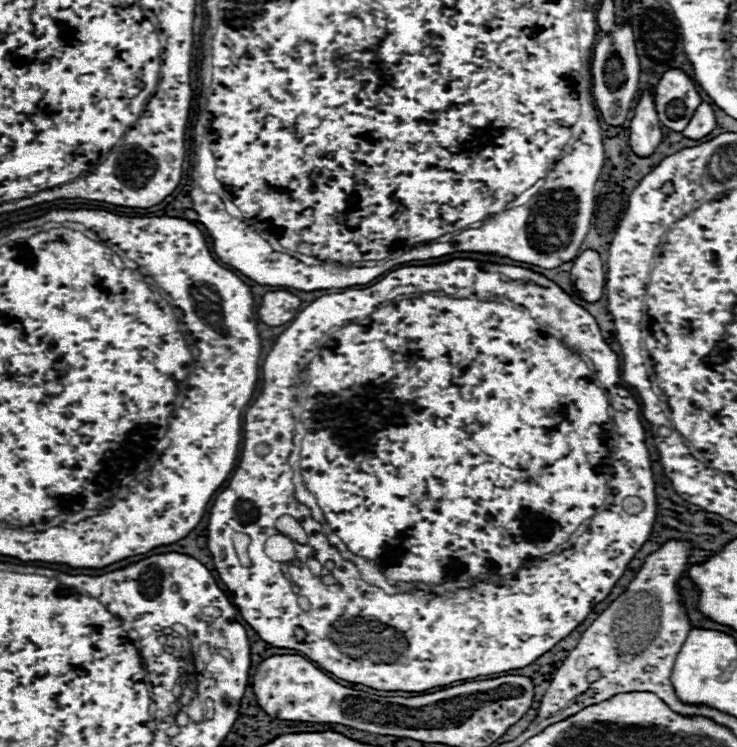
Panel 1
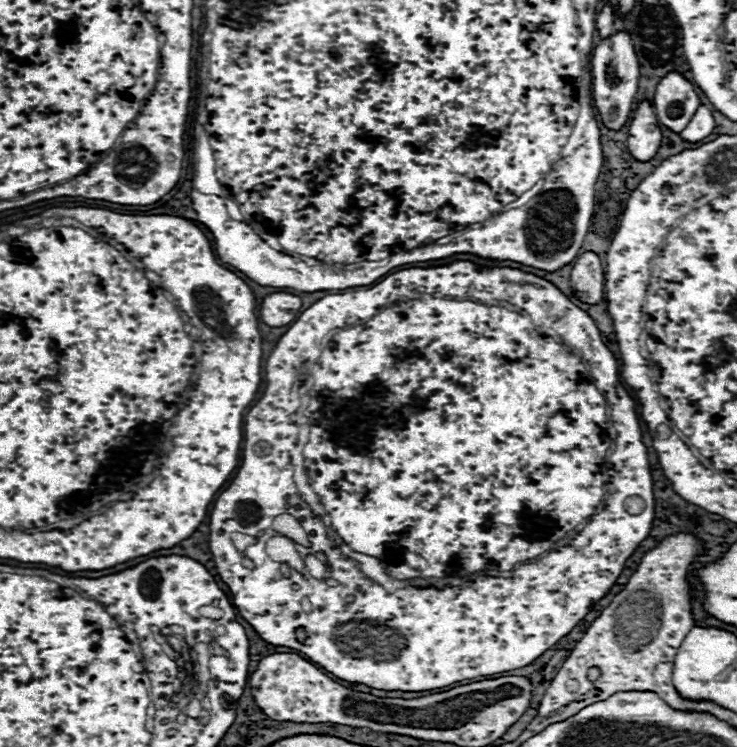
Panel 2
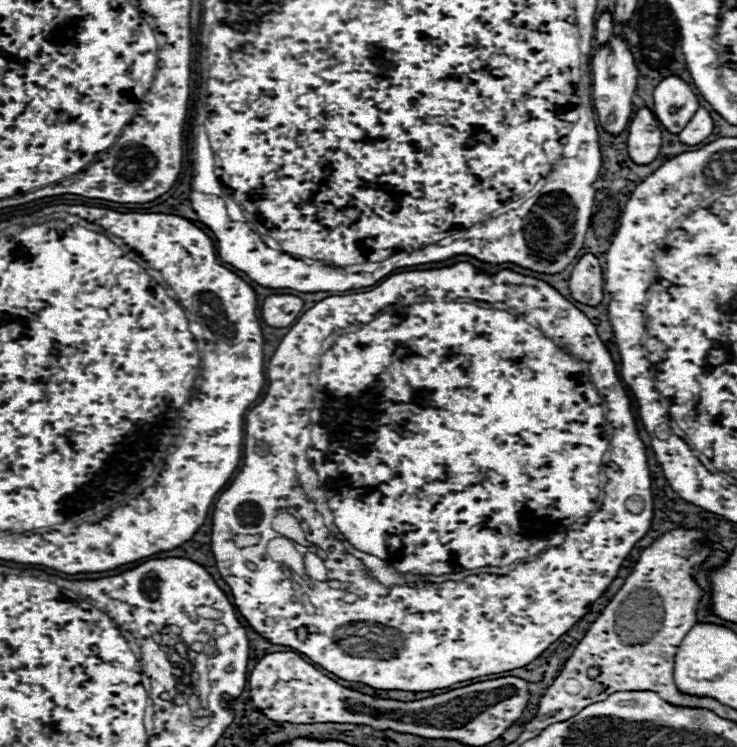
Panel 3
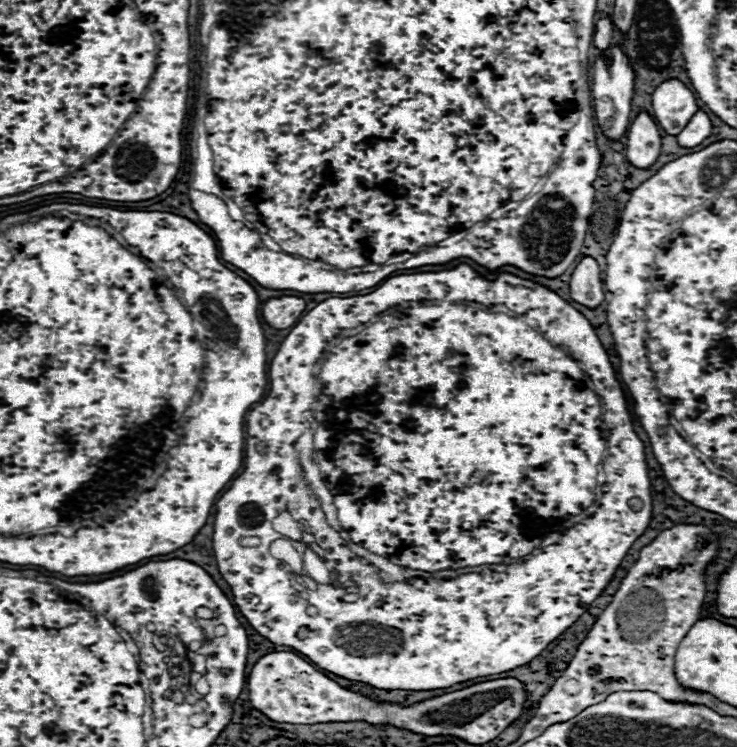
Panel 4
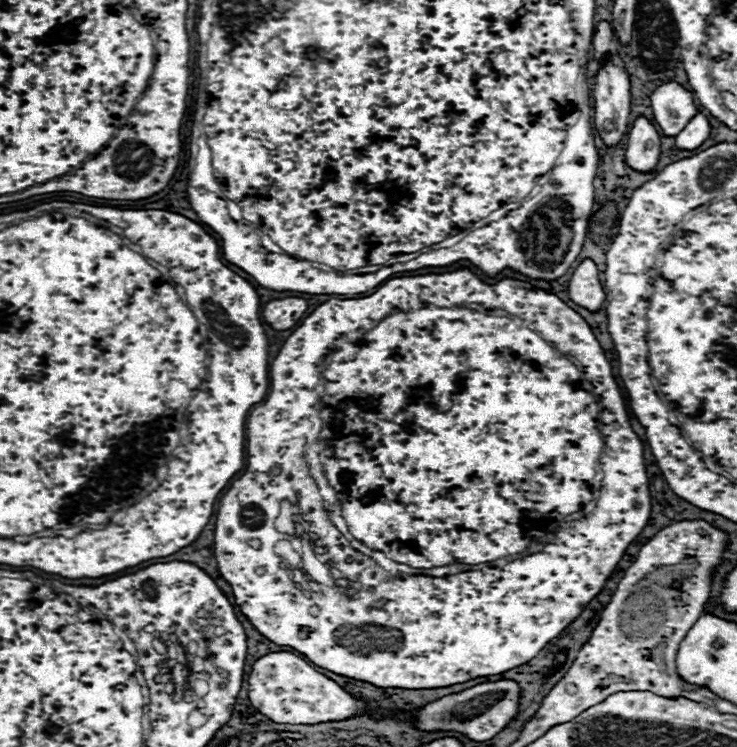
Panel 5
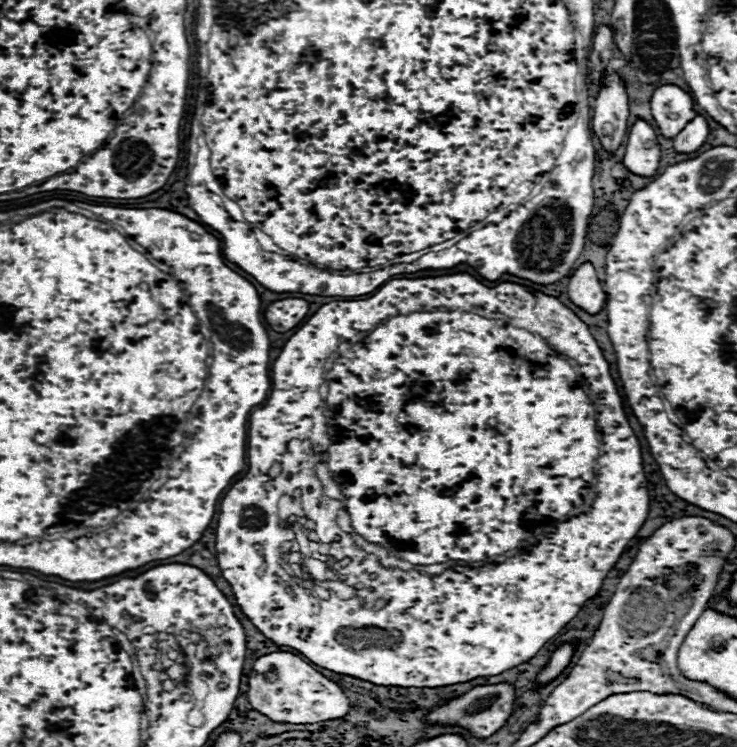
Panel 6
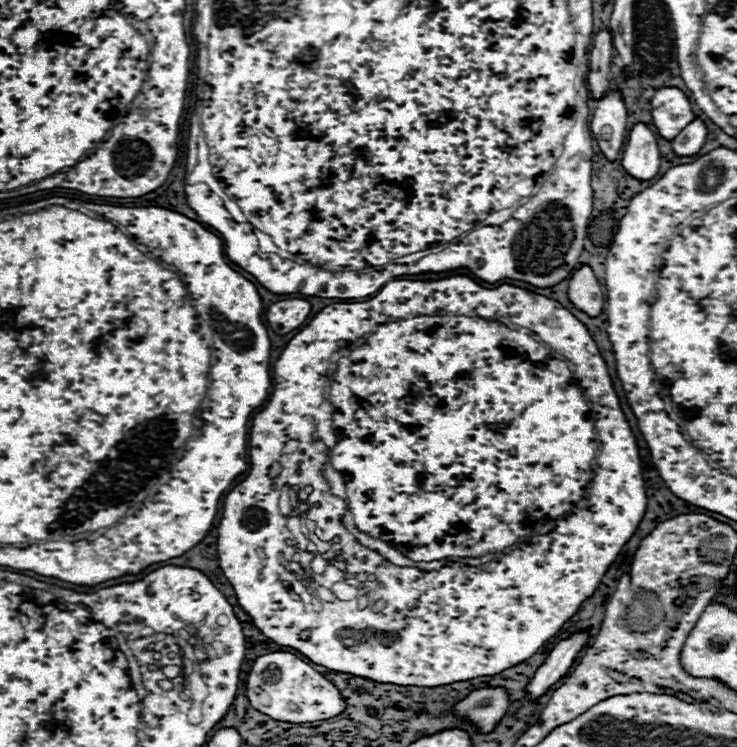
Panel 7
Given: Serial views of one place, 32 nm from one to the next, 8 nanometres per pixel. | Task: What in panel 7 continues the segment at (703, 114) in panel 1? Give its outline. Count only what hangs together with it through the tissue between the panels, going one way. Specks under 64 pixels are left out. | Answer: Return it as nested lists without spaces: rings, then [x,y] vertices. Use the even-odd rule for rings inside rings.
[[[692,120],[692,124],[688,124],[674,140],[672,140],[672,152],[676,156],[694,156],[700,152],[700,148],[706,142],[706,126],[702,120]]]

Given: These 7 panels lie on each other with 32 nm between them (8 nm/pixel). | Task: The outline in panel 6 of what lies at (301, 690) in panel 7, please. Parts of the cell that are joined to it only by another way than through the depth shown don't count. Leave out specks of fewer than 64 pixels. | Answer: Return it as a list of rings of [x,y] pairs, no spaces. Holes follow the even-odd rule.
[[[272,652],[260,656],[248,674],[248,700],[254,710],[274,722],[314,724],[342,718],[350,710],[350,702],[338,684],[316,672],[308,662],[290,652]]]

